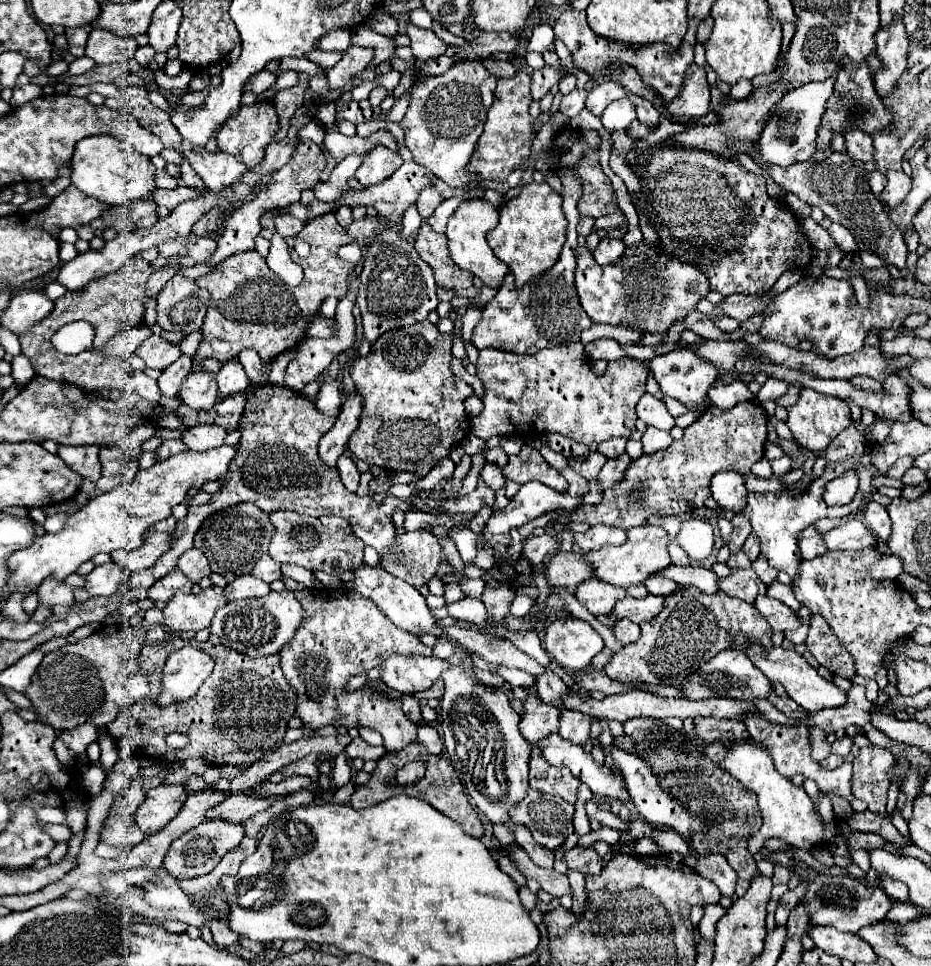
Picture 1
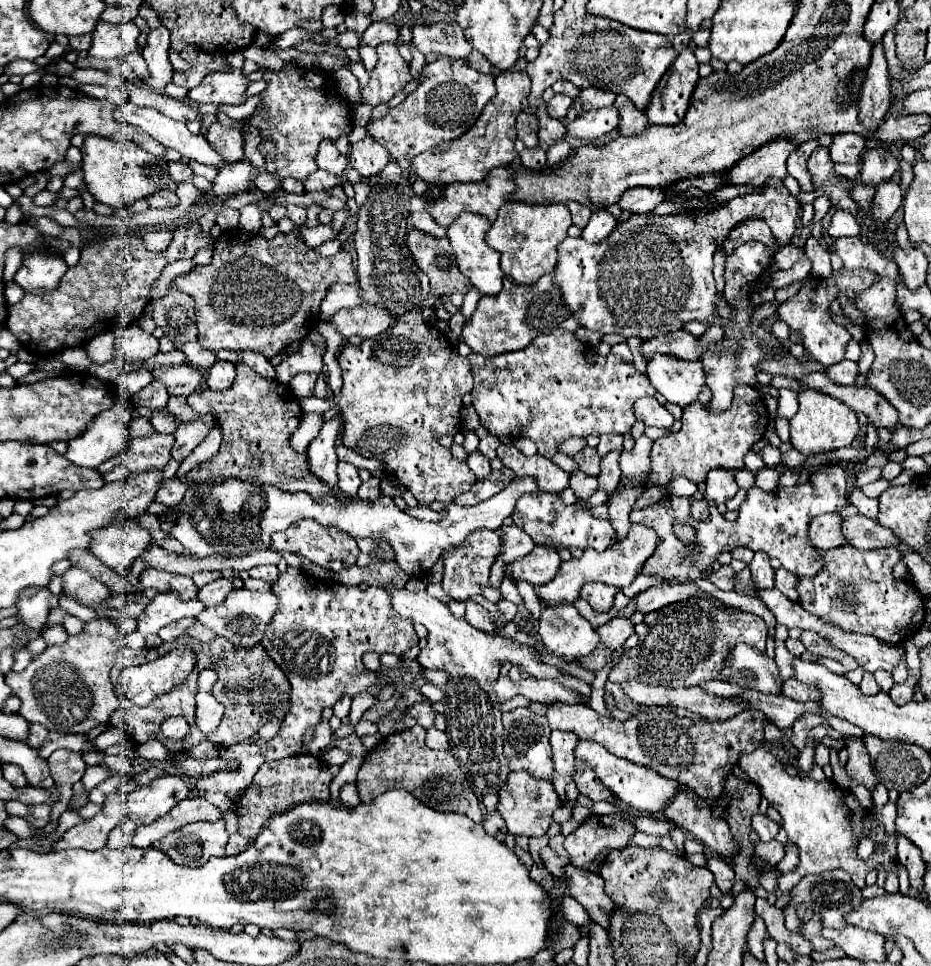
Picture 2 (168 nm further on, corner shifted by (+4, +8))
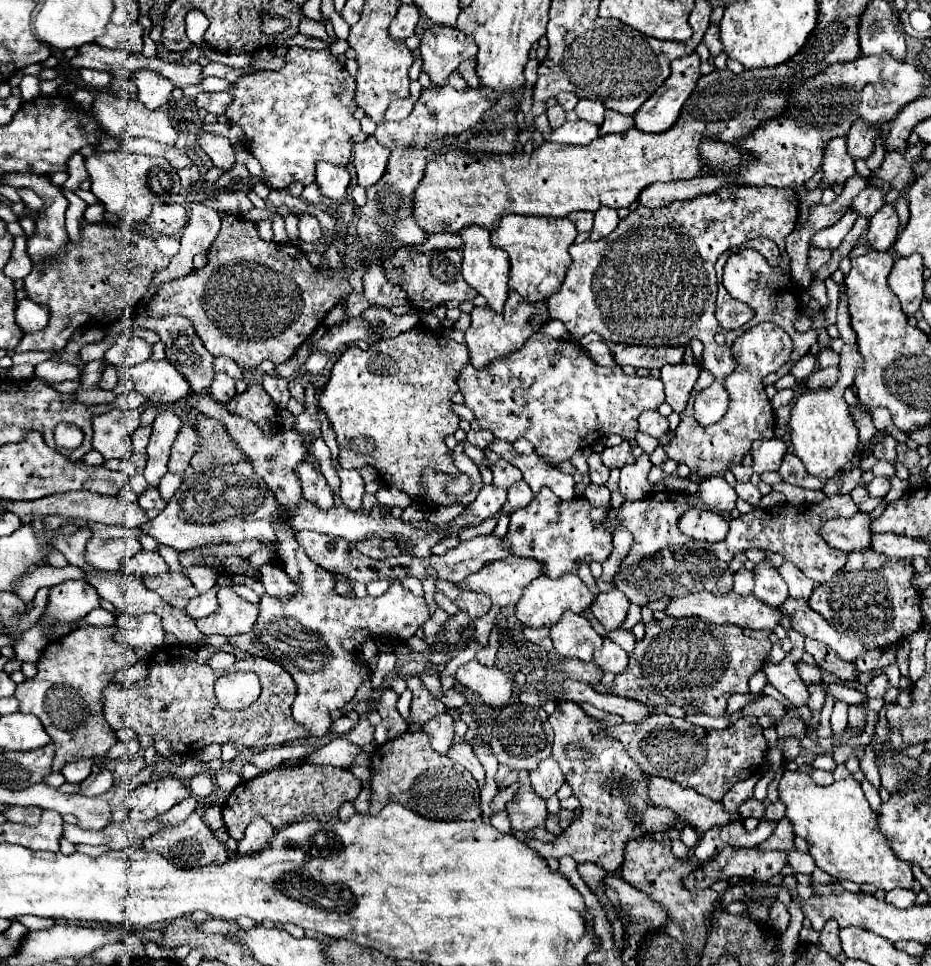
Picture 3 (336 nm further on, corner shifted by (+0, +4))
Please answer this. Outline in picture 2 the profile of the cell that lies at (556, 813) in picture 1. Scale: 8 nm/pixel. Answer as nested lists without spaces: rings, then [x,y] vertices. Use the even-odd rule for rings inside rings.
[[[512,771],[500,791],[498,811],[506,821],[506,827],[512,835],[526,835],[526,837],[542,837],[550,823],[552,813],[560,807],[560,797],[552,791],[552,783],[548,779],[536,779],[526,771]]]

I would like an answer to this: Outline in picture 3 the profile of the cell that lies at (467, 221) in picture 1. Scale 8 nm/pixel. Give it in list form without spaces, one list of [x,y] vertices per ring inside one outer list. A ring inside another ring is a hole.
[[[468,225],[460,231],[460,237],[464,241],[464,259],[462,259],[462,275],[470,287],[474,287],[482,297],[486,297],[488,307],[494,311],[502,311],[506,297],[508,297],[508,253],[494,249],[490,243],[490,231],[480,225]]]

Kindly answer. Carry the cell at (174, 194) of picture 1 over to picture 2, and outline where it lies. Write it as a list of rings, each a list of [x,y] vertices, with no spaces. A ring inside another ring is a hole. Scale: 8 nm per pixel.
[[[164,189],[164,191],[158,191],[156,195],[150,195],[150,197],[146,199],[146,203],[148,203],[150,209],[176,207],[176,205],[178,205],[178,195],[172,193],[172,191],[168,191],[168,189]]]

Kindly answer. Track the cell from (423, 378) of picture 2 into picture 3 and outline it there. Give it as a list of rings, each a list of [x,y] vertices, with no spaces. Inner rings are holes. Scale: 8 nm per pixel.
[[[422,327],[400,333],[396,339],[372,343],[366,351],[358,345],[348,347],[334,363],[332,377],[320,395],[320,407],[326,411],[340,445],[340,467],[360,469],[372,465],[380,473],[384,485],[404,491],[414,501],[428,501],[422,485],[422,471],[456,471],[444,437],[454,435],[460,427],[460,417],[452,411],[452,395],[460,391],[456,375],[460,375],[460,369],[468,361],[470,355],[466,345],[432,331],[426,333]]]

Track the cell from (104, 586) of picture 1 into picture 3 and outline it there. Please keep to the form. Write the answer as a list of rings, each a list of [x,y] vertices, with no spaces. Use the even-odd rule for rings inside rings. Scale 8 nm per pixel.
[[[62,581],[60,585],[50,589],[48,605],[50,605],[50,619],[42,625],[44,639],[48,639],[50,627],[56,621],[76,621],[84,615],[88,615],[92,609],[100,607],[100,595],[92,585],[86,581]]]

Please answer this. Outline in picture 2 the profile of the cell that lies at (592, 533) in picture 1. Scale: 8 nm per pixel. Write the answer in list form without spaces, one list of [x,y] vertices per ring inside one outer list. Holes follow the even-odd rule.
[[[526,493],[524,497],[518,499],[516,509],[512,513],[514,525],[524,529],[536,545],[546,545],[546,547],[566,547],[566,549],[596,549],[604,551],[614,545],[614,531],[612,525],[606,519],[594,517],[586,507],[578,505],[566,505],[562,501],[554,503],[554,493]]]

